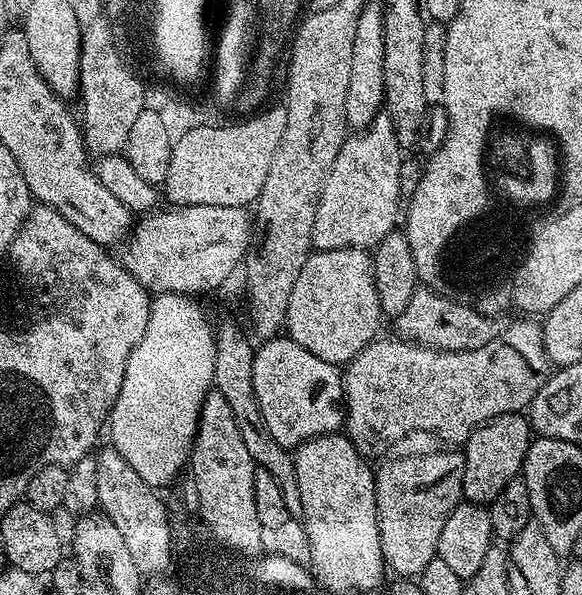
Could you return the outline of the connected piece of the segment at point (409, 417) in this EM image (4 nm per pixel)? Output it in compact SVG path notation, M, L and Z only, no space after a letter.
M520 318L517 324L501 327L498 335L495 336L486 346L482 346L478 350L462 350L461 352L443 352L437 348L427 348L425 344L414 344L411 340L403 338L395 338L396 340L383 340L377 338L371 340L368 345L357 354L350 363L343 369L344 377L344 415L346 417L346 435L357 450L359 455L365 458L371 456L383 457L387 450L388 444L396 444L403 436L408 436L411 432L433 432L440 440L445 440L445 445L460 446L470 438L470 434L475 428L479 428L482 424L487 424L489 420L498 418L502 414L510 414L511 412L523 413L525 409L531 405L532 400L538 394L538 390L542 390L542 386L550 375L550 365L548 363L548 355L546 354L546 346L544 345L544 330L539 323L536 324L535 319Z

